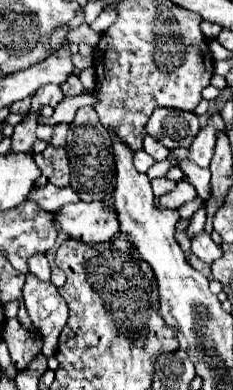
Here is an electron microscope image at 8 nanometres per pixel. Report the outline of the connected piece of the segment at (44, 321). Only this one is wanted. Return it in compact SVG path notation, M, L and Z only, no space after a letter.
M27 274L23 286L23 302L33 324L43 336L41 353L51 356L57 348L57 338L67 322L65 300L57 294L57 288L51 282L43 282L35 274Z

